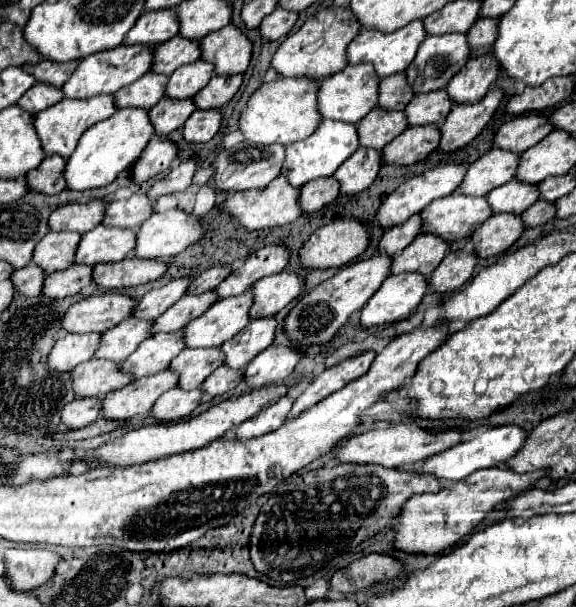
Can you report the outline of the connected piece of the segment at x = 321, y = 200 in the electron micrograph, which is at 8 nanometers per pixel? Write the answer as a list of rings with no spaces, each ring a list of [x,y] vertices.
[[[327,176],[327,178],[311,180],[311,182],[307,182],[307,186],[301,188],[299,206],[305,214],[311,214],[311,212],[321,210],[331,200],[335,200],[337,194],[339,194],[339,184],[335,178]]]

